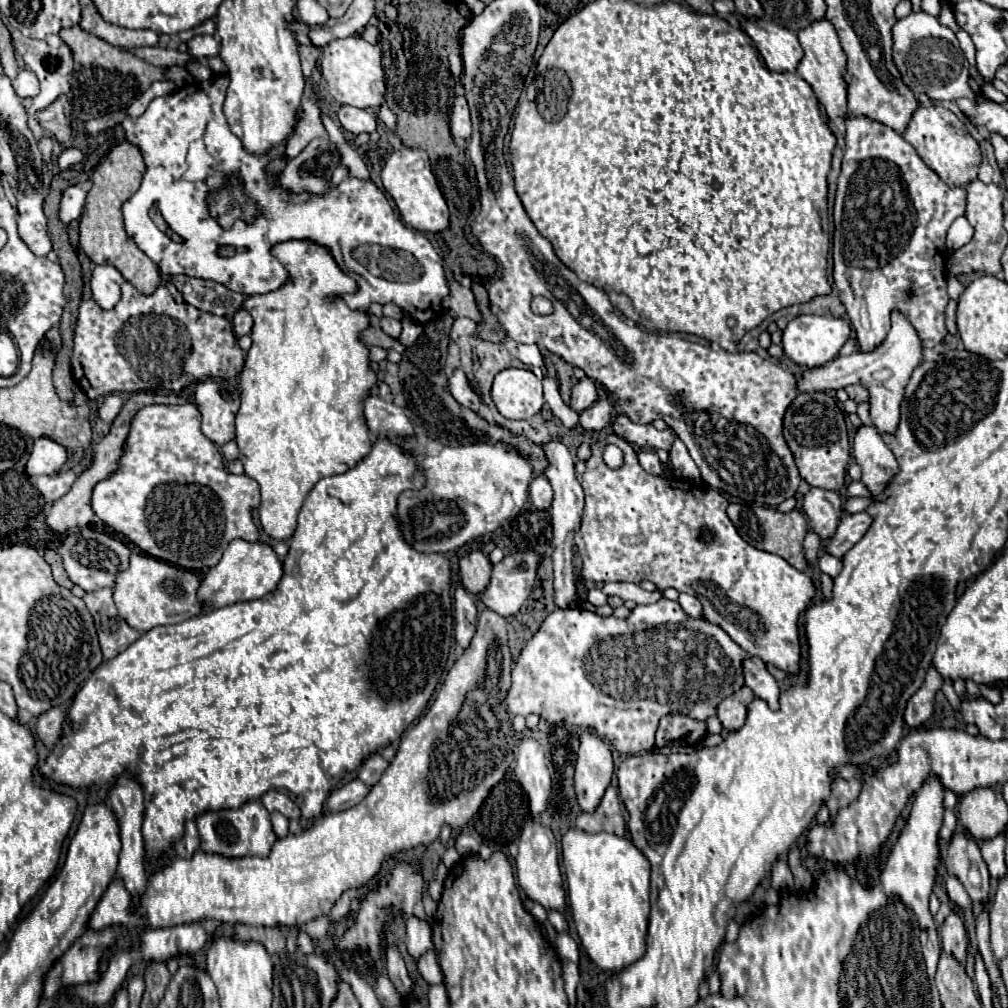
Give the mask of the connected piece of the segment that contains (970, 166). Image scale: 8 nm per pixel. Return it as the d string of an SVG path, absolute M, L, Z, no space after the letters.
M920 106L912 118L910 124L906 128L906 132L902 134L918 152L918 156L948 184L948 186L966 186L968 182L976 180L978 174L978 166L982 162L980 156L980 146L978 142L972 138L972 134L966 130L964 122L958 120L948 108L944 106Z

